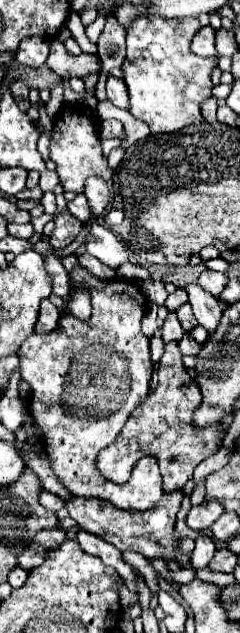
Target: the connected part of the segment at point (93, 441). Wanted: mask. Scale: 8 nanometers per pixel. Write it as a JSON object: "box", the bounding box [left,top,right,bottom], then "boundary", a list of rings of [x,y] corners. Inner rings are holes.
{"box":[18,275,162,511],"boundary":[[[84,275],[82,283],[88,287],[92,315],[90,319],[82,321],[62,309],[58,327],[46,335],[30,335],[22,347],[18,349],[20,359],[20,375],[30,385],[30,415],[38,427],[42,427],[42,443],[56,471],[58,479],[66,485],[72,495],[78,497],[98,497],[112,501],[120,509],[134,509],[146,511],[154,507],[162,497],[162,475],[158,471],[156,459],[144,457],[140,459],[126,483],[114,483],[102,477],[96,467],[96,457],[100,449],[108,447],[118,433],[122,431],[130,413],[146,399],[148,383],[152,377],[152,361],[150,361],[150,345],[140,329],[140,321],[146,307],[146,297],[142,295],[140,287],[134,281],[112,279],[102,281],[94,275]]]}

